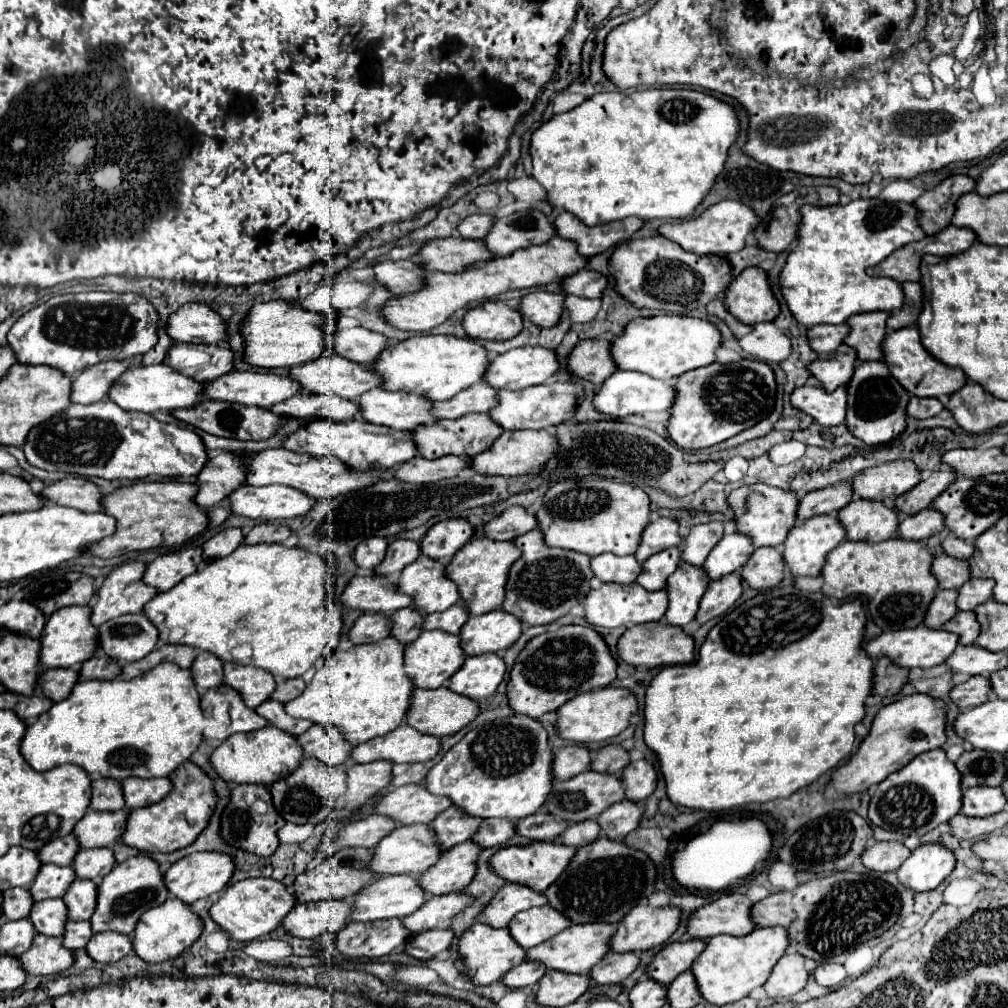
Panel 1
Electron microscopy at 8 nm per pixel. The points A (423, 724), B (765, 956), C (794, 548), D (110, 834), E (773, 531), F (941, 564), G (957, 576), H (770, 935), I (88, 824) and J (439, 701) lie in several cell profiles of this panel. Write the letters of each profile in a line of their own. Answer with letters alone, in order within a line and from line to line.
A J
B H
C
D I
E
F G

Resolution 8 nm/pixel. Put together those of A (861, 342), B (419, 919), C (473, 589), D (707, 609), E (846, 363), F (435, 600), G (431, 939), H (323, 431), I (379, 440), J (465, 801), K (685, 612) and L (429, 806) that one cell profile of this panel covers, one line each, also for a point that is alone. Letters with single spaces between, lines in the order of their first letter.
A
B
C
D
E
F
G
H I
J
K
L

